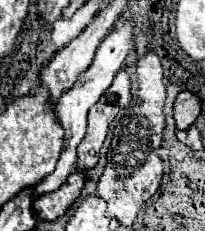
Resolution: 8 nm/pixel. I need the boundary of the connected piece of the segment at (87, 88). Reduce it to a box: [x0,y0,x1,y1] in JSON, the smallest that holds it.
[33,20,133,198]

